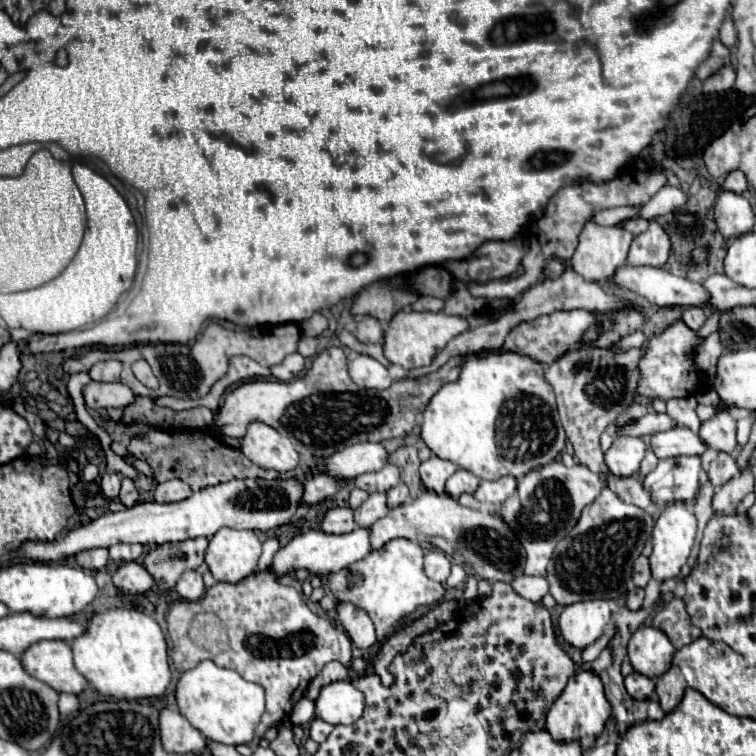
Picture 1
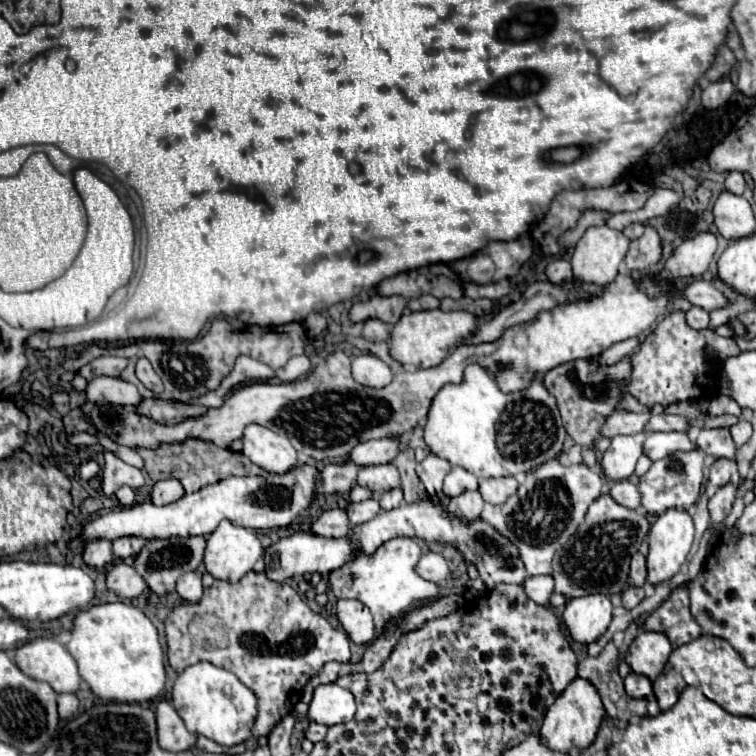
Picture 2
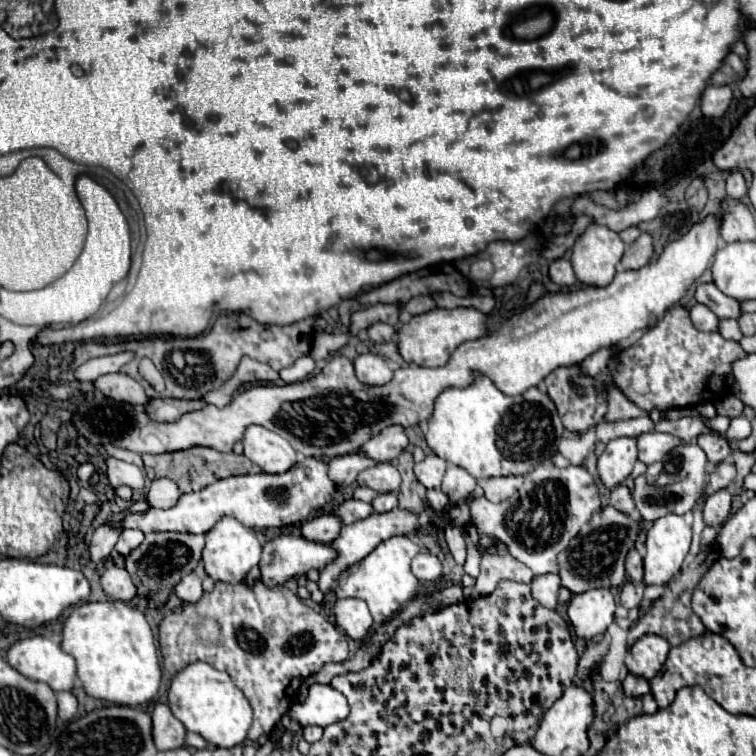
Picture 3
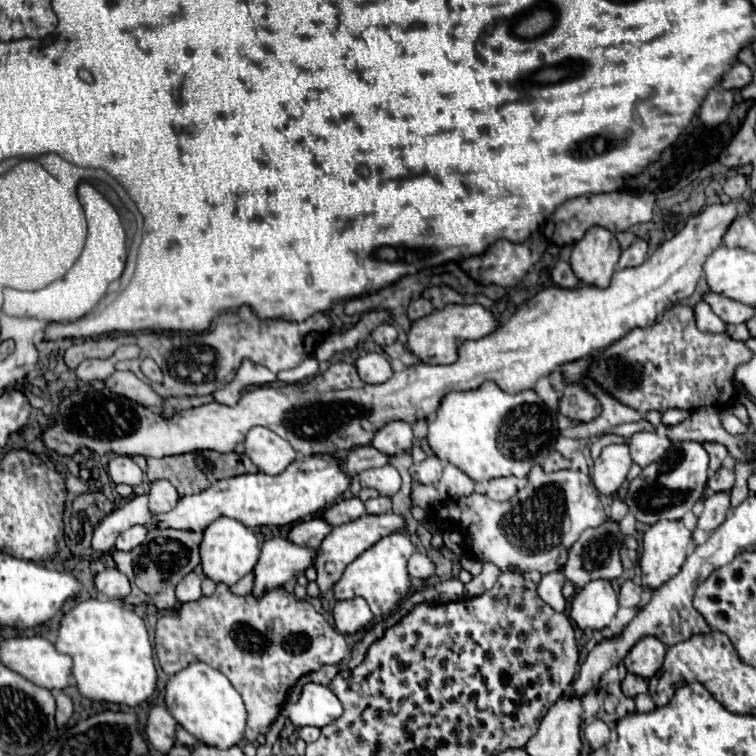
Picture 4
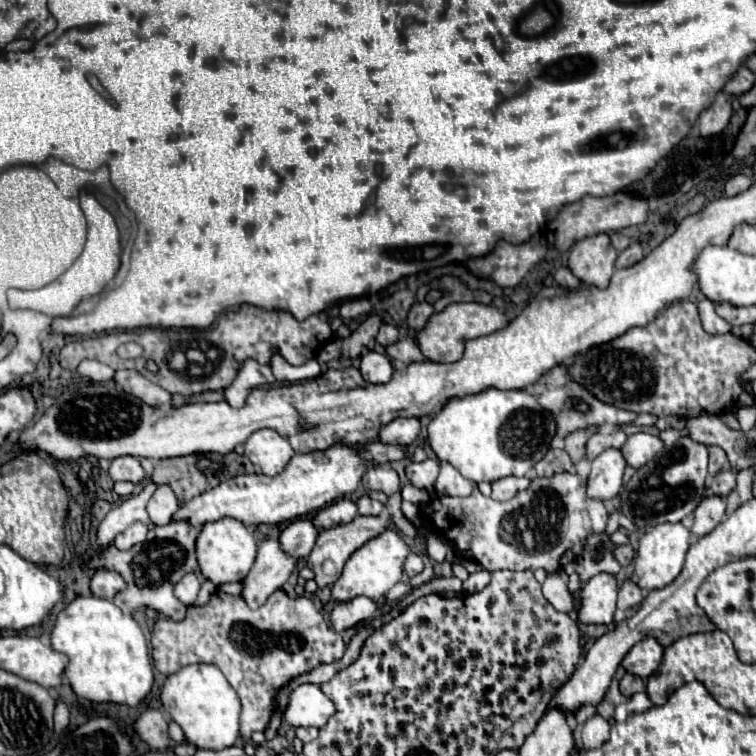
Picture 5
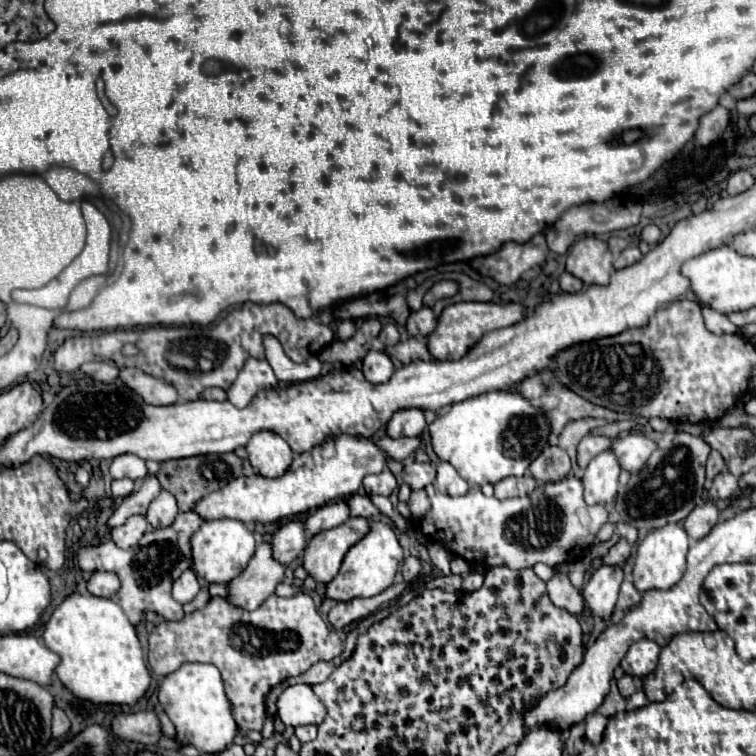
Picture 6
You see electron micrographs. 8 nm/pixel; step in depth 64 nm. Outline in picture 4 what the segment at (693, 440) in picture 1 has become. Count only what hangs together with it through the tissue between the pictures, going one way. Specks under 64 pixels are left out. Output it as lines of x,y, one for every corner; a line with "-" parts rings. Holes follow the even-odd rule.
638,432
630,438
632,448
632,460
640,464
642,468
660,460
664,452
670,448
670,440
666,436
660,436
656,432

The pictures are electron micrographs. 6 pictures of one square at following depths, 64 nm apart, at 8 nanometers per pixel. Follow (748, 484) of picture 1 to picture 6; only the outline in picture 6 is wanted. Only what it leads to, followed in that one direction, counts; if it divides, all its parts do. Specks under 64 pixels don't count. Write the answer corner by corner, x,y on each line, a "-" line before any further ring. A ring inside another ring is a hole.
706,500
702,506
696,506
686,518
686,532
692,540
704,538
720,520
722,508
714,500

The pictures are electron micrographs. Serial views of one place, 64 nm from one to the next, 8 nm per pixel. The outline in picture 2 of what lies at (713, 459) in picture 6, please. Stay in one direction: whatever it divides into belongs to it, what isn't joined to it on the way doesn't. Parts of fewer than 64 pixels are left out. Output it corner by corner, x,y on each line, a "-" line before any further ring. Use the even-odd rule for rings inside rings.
702,428
696,440
698,448
712,454
714,458
734,458
736,448
730,434
730,428

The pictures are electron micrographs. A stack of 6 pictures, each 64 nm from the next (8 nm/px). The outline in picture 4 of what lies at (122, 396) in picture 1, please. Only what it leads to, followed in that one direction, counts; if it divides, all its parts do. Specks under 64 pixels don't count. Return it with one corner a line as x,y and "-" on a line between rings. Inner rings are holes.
114,372
110,378
104,380
104,386
118,396
124,396
132,402
138,402
150,408
160,406
160,400
162,400
160,396
154,394
154,390
148,384
138,380
132,372

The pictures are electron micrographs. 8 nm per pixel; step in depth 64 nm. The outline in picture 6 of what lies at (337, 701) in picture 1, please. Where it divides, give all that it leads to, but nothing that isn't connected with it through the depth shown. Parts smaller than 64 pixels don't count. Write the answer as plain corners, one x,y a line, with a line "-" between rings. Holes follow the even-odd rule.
298,684
288,686
278,698
278,718
286,726
320,726
326,718
326,706
314,694
312,686

